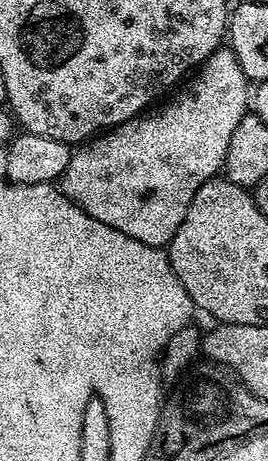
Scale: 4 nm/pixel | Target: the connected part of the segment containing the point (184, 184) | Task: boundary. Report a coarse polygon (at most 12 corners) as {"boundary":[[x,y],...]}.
{"boundary":[[233,49],[74,147],[71,203],[156,248],[251,108]]}

